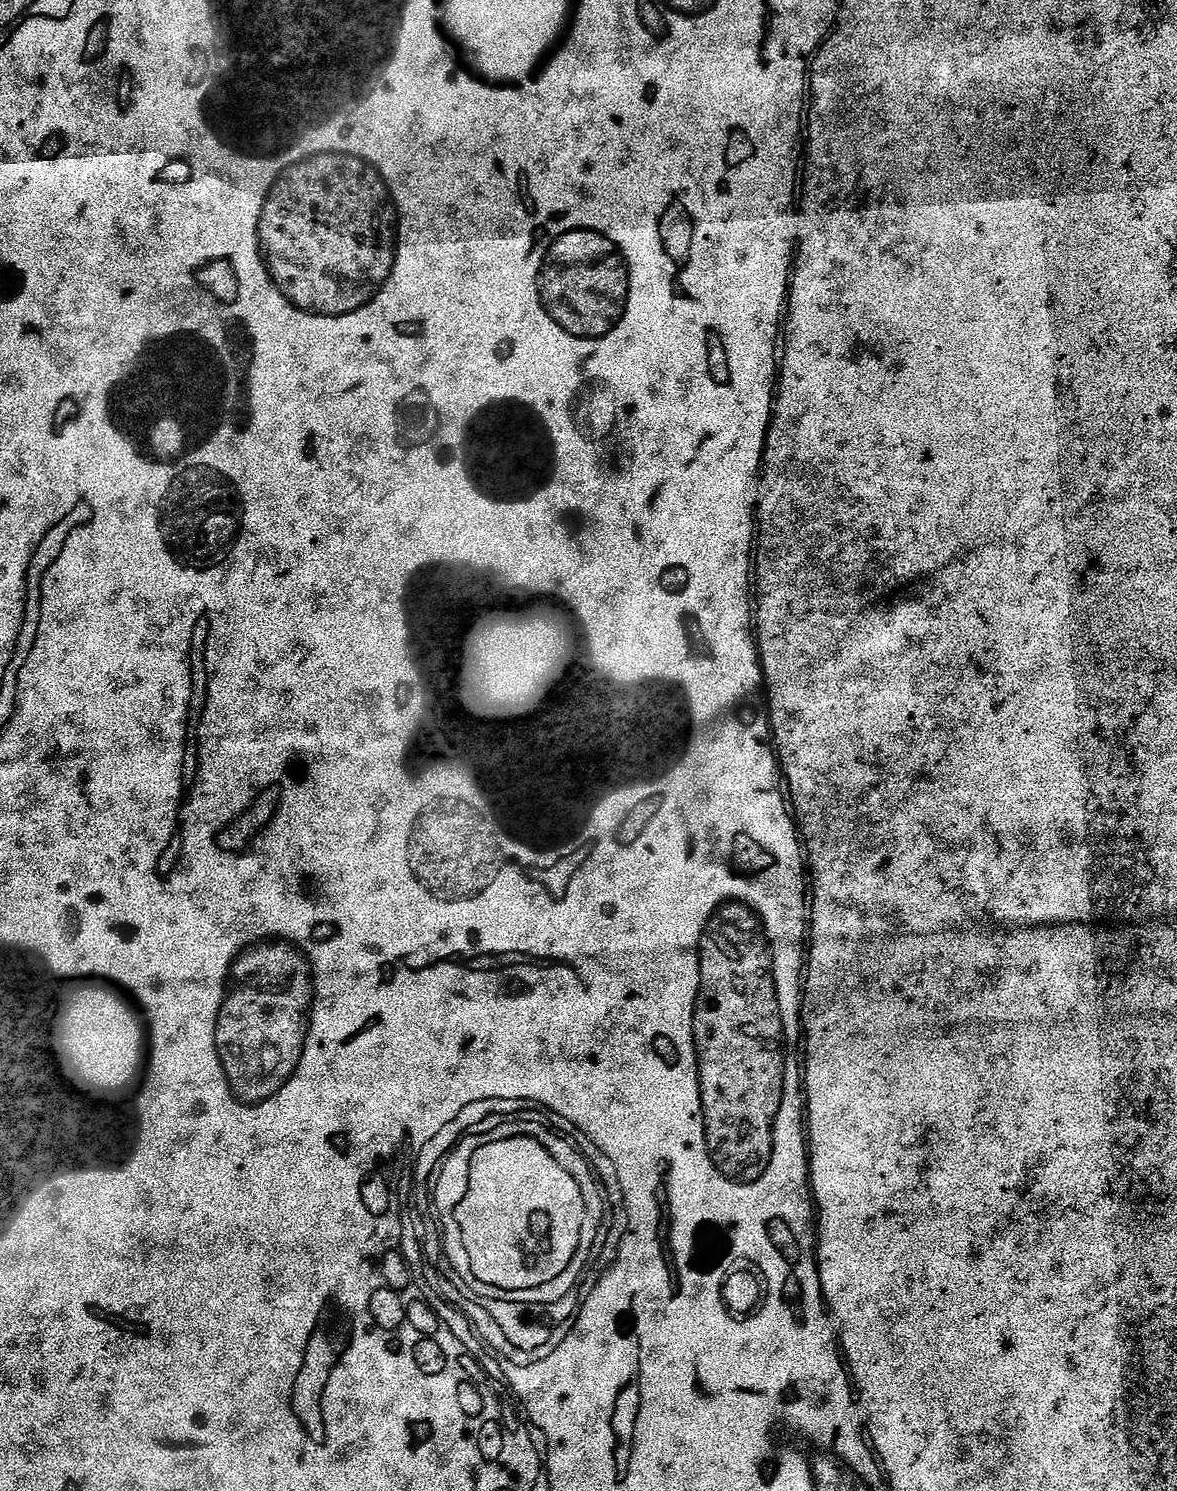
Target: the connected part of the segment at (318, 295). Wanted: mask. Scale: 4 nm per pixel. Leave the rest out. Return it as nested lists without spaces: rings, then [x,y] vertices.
[[[323,148],[298,157],[298,162],[284,164],[269,182],[259,201],[258,269],[275,293],[291,298],[307,318],[345,320],[346,314],[366,314],[370,305],[381,300],[382,293],[398,274],[402,232],[406,217],[402,202],[388,185],[382,163],[372,164],[369,156],[344,148]]]

